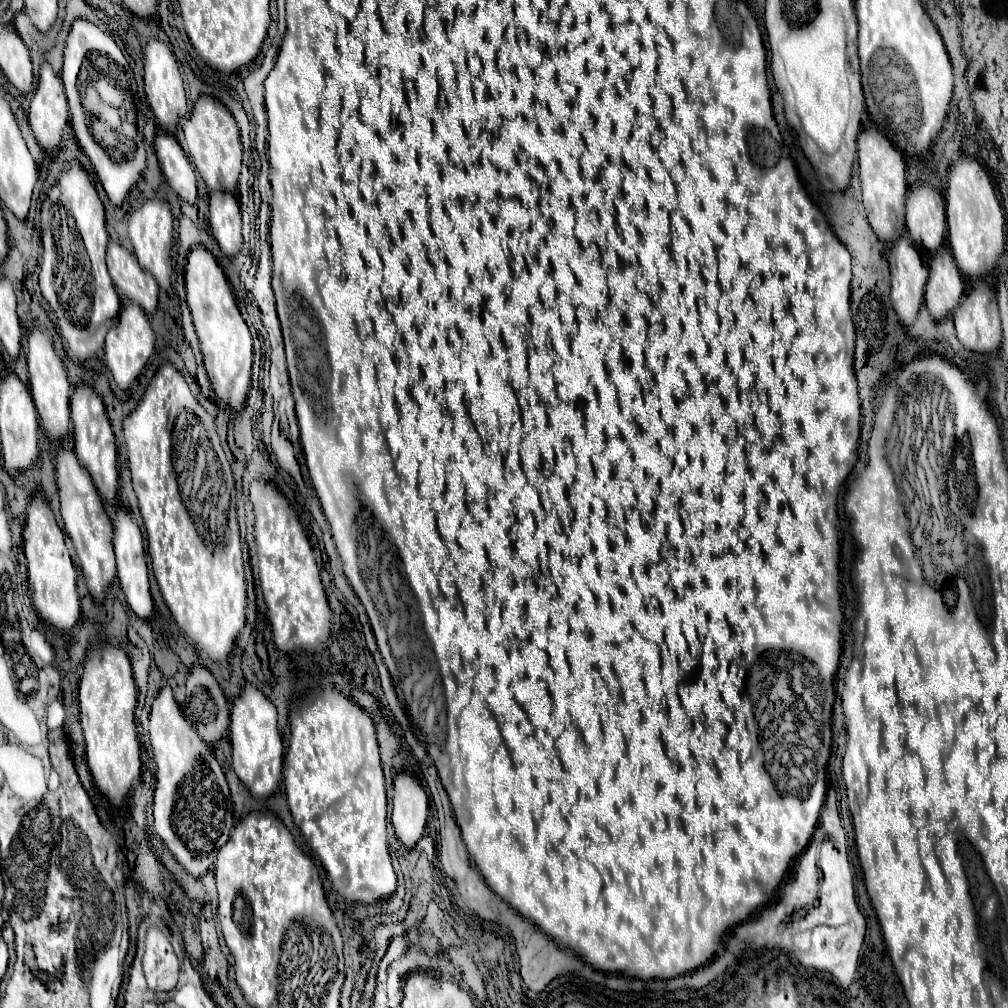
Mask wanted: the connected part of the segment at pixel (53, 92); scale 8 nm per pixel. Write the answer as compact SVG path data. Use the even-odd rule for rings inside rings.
M48 62L40 68L38 88L28 108L28 124L42 150L56 154L68 132L68 104L64 84Z

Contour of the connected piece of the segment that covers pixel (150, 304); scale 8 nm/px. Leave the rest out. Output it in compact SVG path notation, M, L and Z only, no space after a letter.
M110 242L106 252L106 264L118 294L130 302L136 302L148 316L154 314L160 290L156 280L152 280L148 272L138 268L140 264L136 264L134 254L130 254L120 244Z

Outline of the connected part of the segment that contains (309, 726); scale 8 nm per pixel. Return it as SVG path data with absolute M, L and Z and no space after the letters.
M324 688L292 708L290 726L292 736L284 758L284 784L294 824L300 828L310 848L318 854L332 888L344 900L374 904L390 898L396 890L396 874L388 854L384 774L378 756L376 730L370 716L338 690Z

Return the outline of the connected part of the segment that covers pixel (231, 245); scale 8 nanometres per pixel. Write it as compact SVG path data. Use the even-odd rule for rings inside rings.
M212 192L210 194L210 230L220 250L232 258L242 246L242 220L240 204L234 194Z

